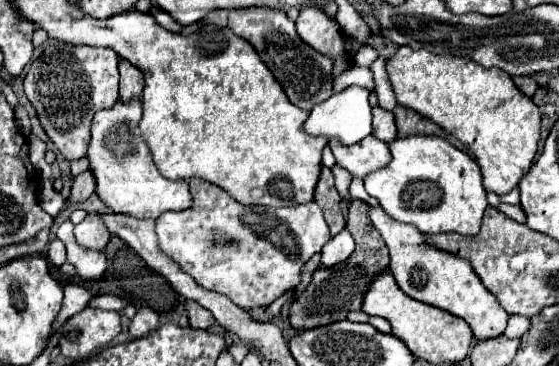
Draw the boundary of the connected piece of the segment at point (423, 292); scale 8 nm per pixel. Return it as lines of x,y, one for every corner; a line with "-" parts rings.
372,206
368,216
390,250
390,272
404,294
464,318
478,340
500,336
506,330
508,314
496,302
496,298
484,290
484,284
480,278
476,278
468,258
456,258
454,254
444,254
444,250
436,250
434,246
424,246
424,234
420,234
420,230
388,218
380,206

